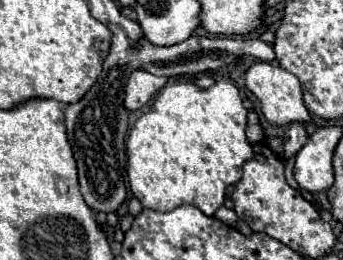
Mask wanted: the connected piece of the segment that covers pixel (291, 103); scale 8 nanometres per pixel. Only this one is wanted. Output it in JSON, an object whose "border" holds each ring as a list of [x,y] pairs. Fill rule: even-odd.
{"border":[[[257,62],[247,70],[245,78],[247,78],[247,88],[259,98],[261,112],[271,126],[285,126],[291,122],[301,122],[301,124],[311,122],[311,114],[307,112],[305,104],[303,104],[301,82],[295,74],[289,74],[285,68],[281,68],[277,64]]]}

